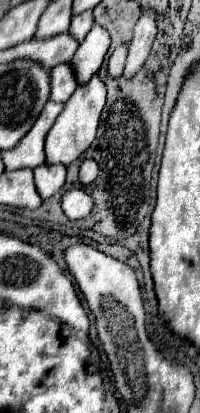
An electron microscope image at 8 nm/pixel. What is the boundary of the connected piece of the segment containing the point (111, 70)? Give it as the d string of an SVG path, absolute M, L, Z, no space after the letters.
M119 45L113 55L109 57L109 65L107 65L107 73L111 77L119 77L123 75L123 67L125 67L125 57L127 57L127 47Z

